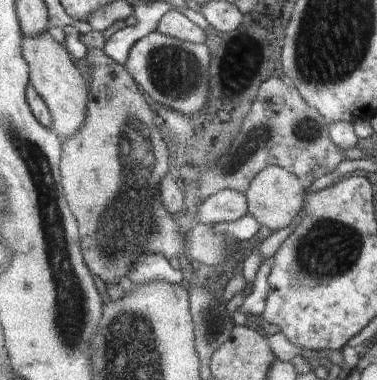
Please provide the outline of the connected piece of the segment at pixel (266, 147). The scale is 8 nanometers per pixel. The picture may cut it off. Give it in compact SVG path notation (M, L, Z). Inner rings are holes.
M274 77L265 80L260 85L256 100L247 112L241 131L233 138L230 148L213 164L208 172L201 178L202 200L224 189L237 190L244 193L253 182L255 176L264 171L266 167L278 165L298 176L305 176L306 180L313 180L321 175L330 174L342 162L344 156L342 149L334 144L330 138L330 128L325 117L302 98L298 89L285 77Z

